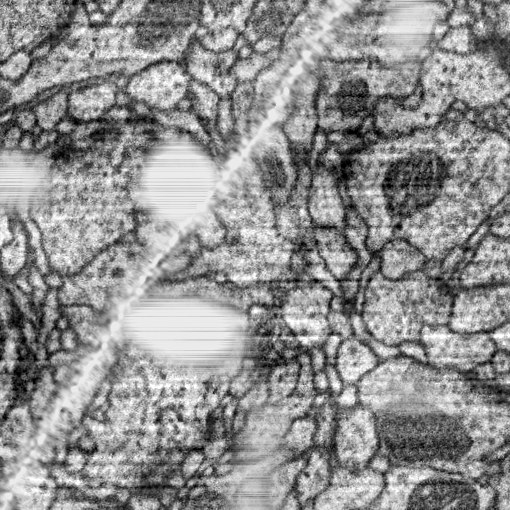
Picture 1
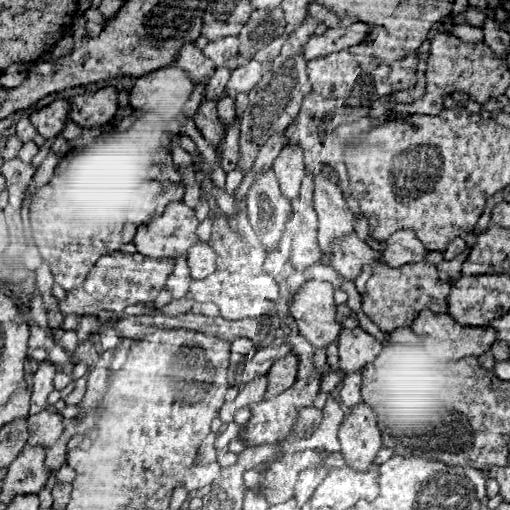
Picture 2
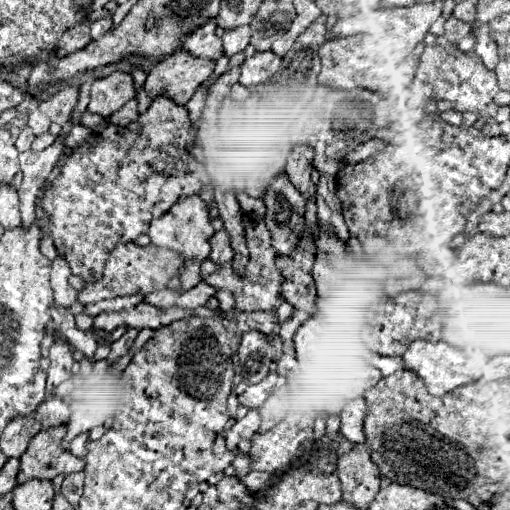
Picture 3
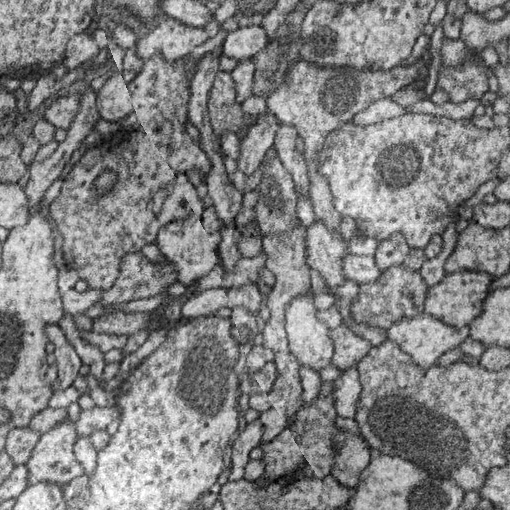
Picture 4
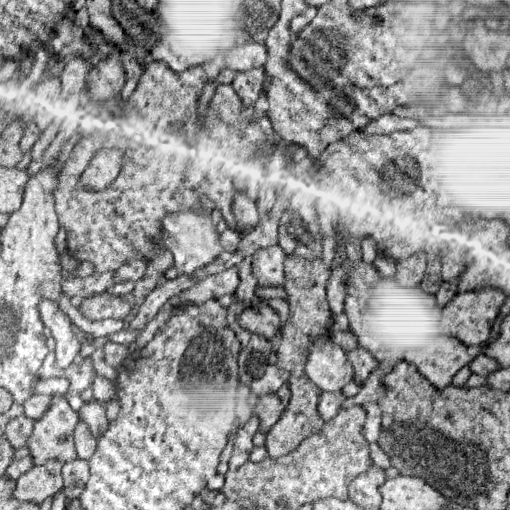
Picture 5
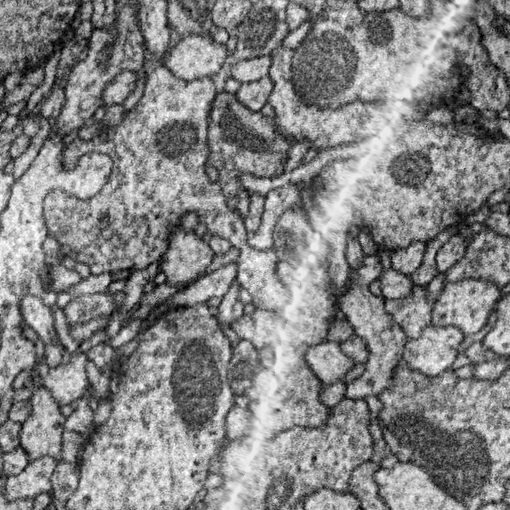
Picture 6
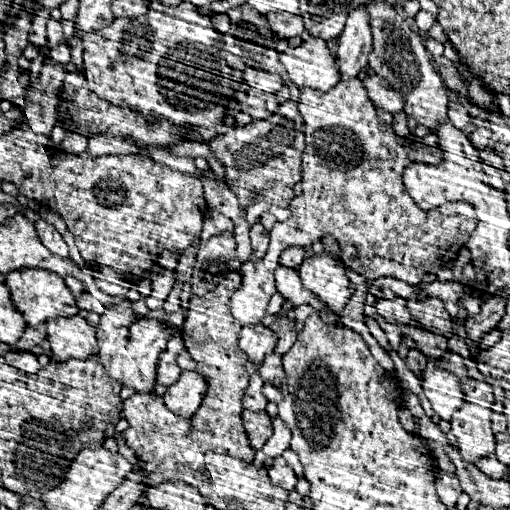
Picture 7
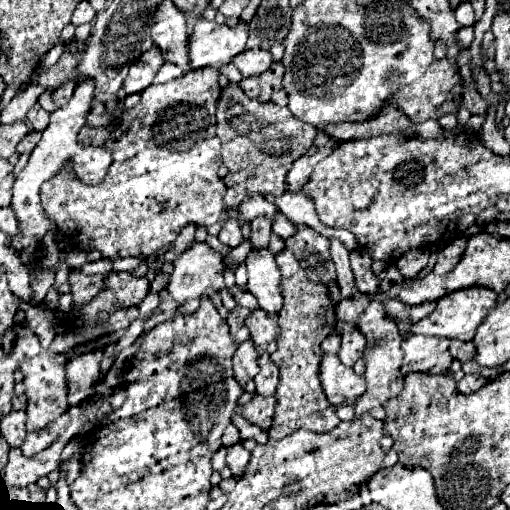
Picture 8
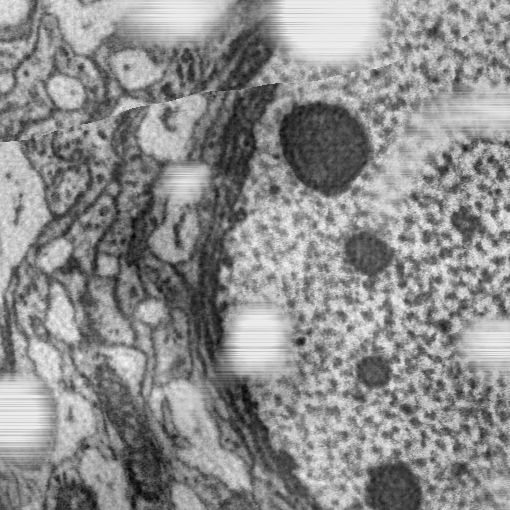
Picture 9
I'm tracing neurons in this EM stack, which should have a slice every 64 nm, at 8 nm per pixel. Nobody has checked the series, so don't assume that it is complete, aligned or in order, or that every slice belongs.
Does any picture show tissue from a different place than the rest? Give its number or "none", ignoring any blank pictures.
9

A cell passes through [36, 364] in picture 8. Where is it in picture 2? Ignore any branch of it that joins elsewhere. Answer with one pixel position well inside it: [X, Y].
[28, 475]

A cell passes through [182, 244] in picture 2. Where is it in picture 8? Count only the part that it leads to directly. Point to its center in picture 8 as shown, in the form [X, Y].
[199, 268]

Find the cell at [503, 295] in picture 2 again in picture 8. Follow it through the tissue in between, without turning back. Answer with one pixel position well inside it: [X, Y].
[457, 316]

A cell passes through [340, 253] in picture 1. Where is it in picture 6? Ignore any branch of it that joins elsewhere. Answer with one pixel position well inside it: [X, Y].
[394, 285]

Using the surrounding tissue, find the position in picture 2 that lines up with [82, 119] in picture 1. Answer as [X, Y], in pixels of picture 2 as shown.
[81, 128]

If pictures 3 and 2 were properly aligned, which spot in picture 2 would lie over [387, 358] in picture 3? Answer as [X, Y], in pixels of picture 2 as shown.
[391, 328]

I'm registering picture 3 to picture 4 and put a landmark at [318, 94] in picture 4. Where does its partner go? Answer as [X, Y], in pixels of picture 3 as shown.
[331, 121]

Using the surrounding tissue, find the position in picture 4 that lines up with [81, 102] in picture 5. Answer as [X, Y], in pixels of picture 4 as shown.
[100, 118]

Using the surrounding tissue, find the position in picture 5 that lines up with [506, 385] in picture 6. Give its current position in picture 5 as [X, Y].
[509, 396]

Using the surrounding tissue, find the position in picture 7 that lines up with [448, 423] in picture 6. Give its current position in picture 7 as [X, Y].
[56, 412]

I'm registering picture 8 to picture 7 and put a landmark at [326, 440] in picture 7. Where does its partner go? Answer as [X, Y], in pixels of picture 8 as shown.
[192, 421]

